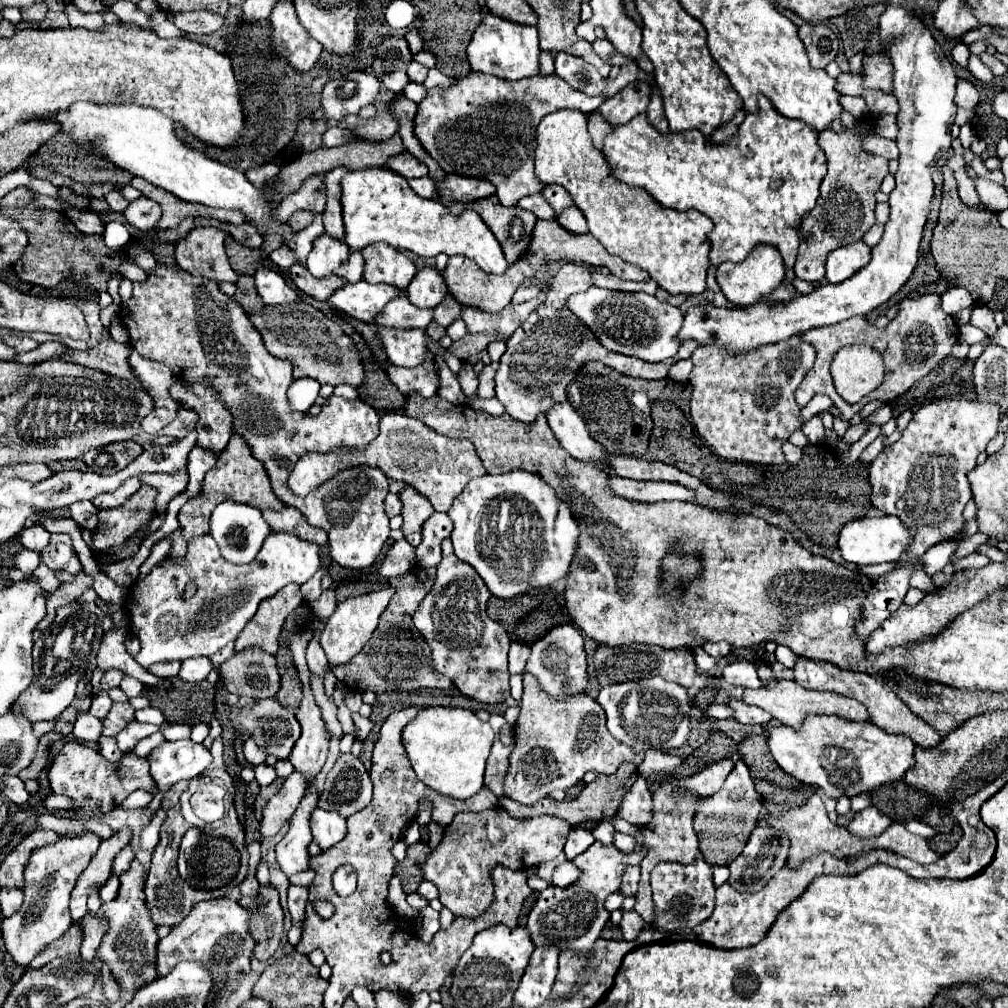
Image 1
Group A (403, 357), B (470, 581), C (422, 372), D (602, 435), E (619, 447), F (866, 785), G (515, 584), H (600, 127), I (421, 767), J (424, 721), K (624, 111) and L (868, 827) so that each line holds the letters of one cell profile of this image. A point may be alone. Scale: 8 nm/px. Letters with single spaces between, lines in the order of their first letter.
A
B
C
D E
F
G
H
I J
K
L

